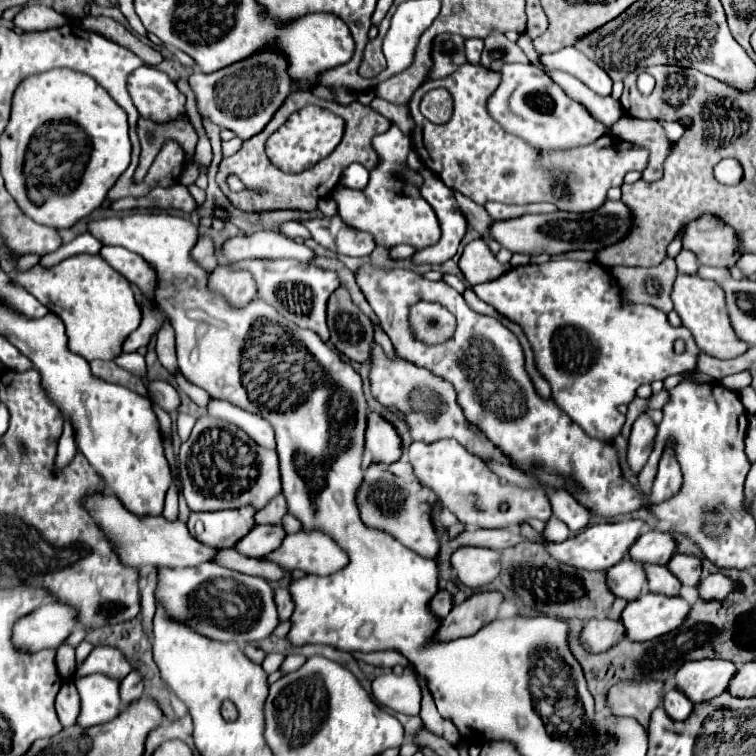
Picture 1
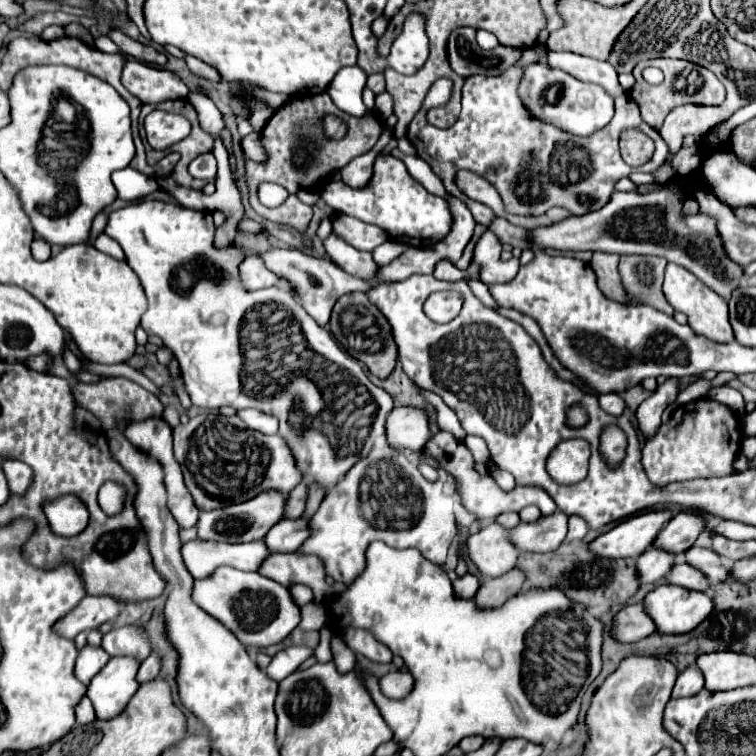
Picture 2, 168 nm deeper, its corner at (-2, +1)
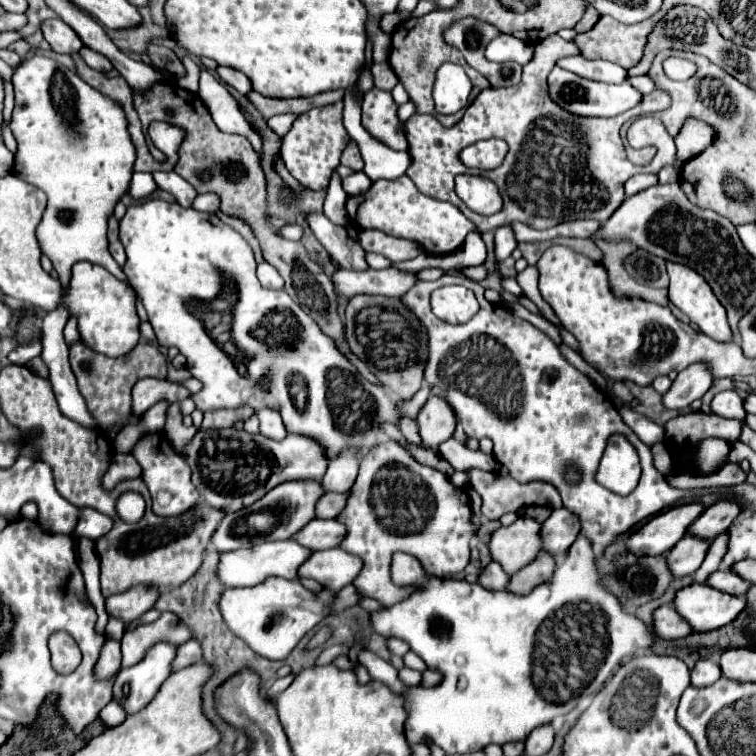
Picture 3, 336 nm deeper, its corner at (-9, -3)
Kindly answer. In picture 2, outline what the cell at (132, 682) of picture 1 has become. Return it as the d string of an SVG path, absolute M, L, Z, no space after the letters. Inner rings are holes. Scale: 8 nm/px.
M152 651L150 657L144 659L142 665L140 665L140 671L138 671L138 683L148 683L148 681L152 681L154 677L158 677L160 667L162 667L162 659L160 659L160 655L158 655L156 651Z

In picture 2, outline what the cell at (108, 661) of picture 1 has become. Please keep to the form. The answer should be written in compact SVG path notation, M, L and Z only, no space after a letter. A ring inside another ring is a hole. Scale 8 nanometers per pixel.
M136 625L112 629L110 633L104 635L102 647L112 657L134 655L138 661L144 661L152 653L152 643L150 643L148 631L144 631L142 627L136 627Z

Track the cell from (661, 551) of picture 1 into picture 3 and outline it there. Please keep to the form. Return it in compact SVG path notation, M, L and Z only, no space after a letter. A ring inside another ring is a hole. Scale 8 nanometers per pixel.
M717 501L715 505L707 507L693 525L689 525L687 535L695 539L709 539L713 541L717 535L725 533L731 521L739 515L739 505L733 501Z

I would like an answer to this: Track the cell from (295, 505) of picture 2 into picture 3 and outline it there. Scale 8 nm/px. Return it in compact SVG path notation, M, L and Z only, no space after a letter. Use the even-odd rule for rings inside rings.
M325 493L317 501L317 519L333 519L345 505L347 493Z

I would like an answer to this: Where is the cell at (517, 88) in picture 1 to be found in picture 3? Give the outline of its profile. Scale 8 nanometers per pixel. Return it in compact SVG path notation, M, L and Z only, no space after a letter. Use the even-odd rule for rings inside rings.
M553 67L547 83L549 83L549 97L557 105L561 105L561 109L565 109L573 115L581 115L581 117L615 117L615 115L625 113L627 109L635 107L641 101L641 93L637 89L633 89L627 81L621 85L597 83L597 81L583 79L561 67Z

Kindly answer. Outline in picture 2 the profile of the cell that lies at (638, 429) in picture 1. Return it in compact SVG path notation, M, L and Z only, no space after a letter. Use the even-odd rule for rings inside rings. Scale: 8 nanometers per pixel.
M670 377L662 385L658 385L658 389L636 409L636 417L638 417L640 429L644 431L646 437L654 435L654 431L660 427L662 411L672 401L676 401L678 393L680 393L680 379L678 377Z

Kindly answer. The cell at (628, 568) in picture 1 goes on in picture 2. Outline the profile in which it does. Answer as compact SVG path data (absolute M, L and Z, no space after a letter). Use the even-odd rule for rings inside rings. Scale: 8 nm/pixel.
M650 547L638 557L638 571L642 571L642 583L656 583L662 581L670 569L676 563L676 555L660 549L660 547Z

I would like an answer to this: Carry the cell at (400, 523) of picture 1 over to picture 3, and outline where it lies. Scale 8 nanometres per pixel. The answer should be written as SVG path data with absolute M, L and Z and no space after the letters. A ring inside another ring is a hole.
M395 441L373 447L373 451L367 451L361 459L359 475L349 489L345 511L337 515L337 521L347 527L347 535L339 547L363 561L363 569L353 581L353 587L365 597L377 599L381 605L393 605L409 595L411 587L393 587L389 579L391 555L395 551L415 555L425 571L437 577L461 573L469 563L469 541L475 533L469 517L469 497L459 489L457 501L457 489L443 473L419 465L405 447Z

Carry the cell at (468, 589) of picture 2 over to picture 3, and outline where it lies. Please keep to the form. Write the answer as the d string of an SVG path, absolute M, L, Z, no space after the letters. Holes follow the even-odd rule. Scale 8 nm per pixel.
M491 561L479 575L479 585L489 589L489 591L501 591L507 587L507 581L509 581L509 575L503 573L503 569L499 567L499 563Z

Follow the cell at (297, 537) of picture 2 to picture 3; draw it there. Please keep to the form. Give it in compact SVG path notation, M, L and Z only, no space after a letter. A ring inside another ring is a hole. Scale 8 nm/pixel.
M313 519L293 539L297 539L297 543L301 543L303 547L309 547L309 551L323 551L337 547L343 537L345 537L345 527L339 521Z

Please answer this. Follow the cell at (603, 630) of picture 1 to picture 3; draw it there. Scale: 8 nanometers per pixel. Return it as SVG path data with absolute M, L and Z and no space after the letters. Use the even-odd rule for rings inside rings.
M661 605L653 611L653 633L661 639L681 639L691 633L691 627L675 613L673 605Z

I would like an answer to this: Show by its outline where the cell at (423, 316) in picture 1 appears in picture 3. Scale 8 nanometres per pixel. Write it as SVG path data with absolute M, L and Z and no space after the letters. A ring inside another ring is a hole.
M449 285L431 293L431 309L441 321L459 325L467 323L479 311L479 303L467 287Z

